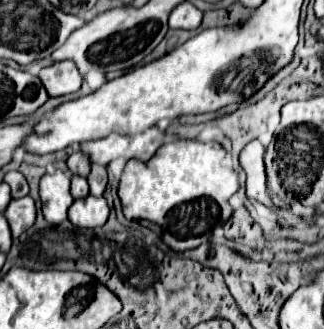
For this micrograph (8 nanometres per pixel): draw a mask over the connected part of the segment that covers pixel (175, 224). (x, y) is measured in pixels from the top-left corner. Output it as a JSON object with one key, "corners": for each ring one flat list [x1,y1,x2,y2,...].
{"corners":[[175,140,163,144,151,160,129,160,121,172,117,194,127,220,147,220,161,228,161,240,175,252,207,242,217,226,231,218,229,198,239,190,237,174,223,166,225,150,217,142]]}

